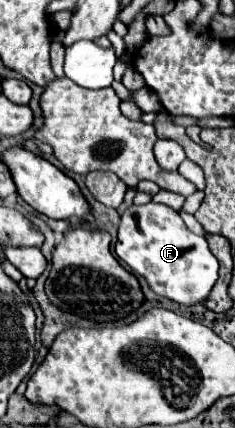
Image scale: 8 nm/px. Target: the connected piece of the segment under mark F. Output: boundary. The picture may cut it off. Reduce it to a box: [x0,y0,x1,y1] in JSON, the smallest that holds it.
[115,202,219,304]

